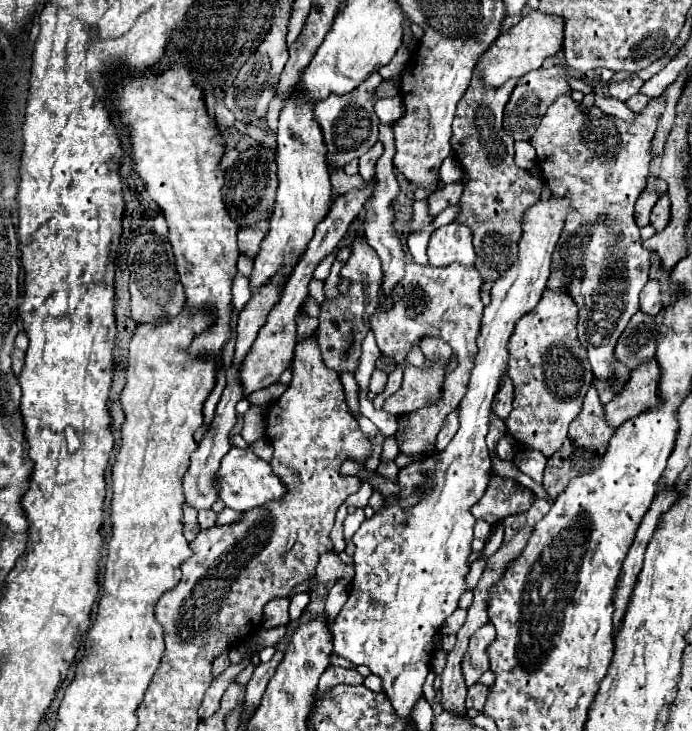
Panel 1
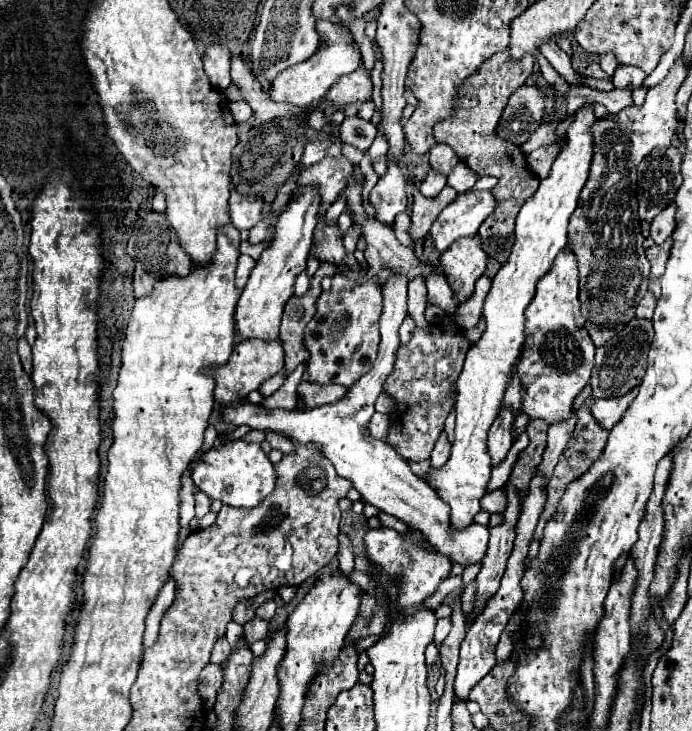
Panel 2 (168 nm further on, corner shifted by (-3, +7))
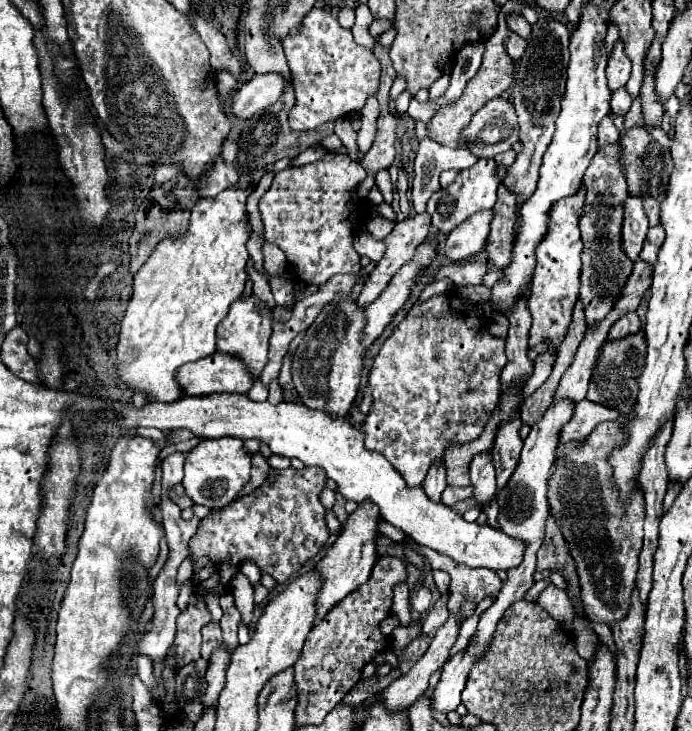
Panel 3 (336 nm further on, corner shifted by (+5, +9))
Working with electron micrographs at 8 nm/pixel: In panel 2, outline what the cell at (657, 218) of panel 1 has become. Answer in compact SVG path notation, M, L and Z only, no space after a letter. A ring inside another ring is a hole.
M672 202L670 206L664 208L662 214L658 214L652 224L650 224L650 236L656 244L662 244L672 232L674 232L674 226L676 226L676 220L674 220L674 214L676 214L676 204Z

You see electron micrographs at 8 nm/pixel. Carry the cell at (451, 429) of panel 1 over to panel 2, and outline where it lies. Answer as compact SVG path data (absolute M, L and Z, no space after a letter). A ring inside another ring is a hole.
M442 432L436 446L434 446L434 450L432 450L430 464L432 464L432 468L440 468L448 462L448 458L450 458L450 442L446 440L446 432Z

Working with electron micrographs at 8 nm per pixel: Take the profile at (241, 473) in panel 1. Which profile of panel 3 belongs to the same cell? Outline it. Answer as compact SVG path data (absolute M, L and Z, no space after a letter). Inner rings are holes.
M236 438L202 440L186 458L182 486L186 494L194 500L194 504L202 504L208 508L222 508L230 504L248 484L250 458L252 454L246 450L242 440L236 440Z

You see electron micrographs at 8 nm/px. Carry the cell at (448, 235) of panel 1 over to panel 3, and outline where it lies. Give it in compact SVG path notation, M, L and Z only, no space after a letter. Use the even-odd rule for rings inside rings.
M480 158L472 168L462 170L460 176L454 180L454 184L450 184L448 188L442 188L440 192L436 192L428 200L428 214L432 216L432 226L438 232L448 234L458 224L462 224L466 218L470 218L472 214L482 212L482 210L490 210L494 206L496 188L500 184L494 176L494 166L496 166L496 162L492 158Z

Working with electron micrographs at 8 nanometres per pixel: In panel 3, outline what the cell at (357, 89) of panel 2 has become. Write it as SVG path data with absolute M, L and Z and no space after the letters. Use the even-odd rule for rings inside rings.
M312 8L304 18L304 26L294 30L282 46L296 92L296 106L288 116L292 130L312 130L324 122L348 116L354 110L360 110L370 94L378 92L378 58L370 48L356 44L352 32L342 28L324 8Z

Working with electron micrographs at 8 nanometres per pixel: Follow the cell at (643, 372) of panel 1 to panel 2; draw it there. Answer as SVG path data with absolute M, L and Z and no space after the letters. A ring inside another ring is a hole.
M634 388L630 394L620 396L620 398L610 398L610 400L594 400L592 404L592 416L596 416L596 422L604 426L604 430L612 430L612 426L624 416L632 400L636 398L638 390Z

